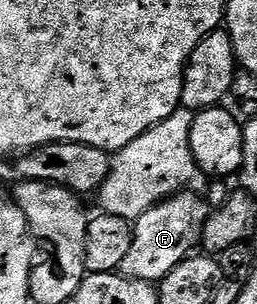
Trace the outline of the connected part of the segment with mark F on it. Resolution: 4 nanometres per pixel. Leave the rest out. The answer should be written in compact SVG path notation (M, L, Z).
M189 192L176 193L137 218L133 225L131 247L119 270L121 276L159 283L180 261L184 261L198 248L205 220L211 210L204 196L196 197Z

